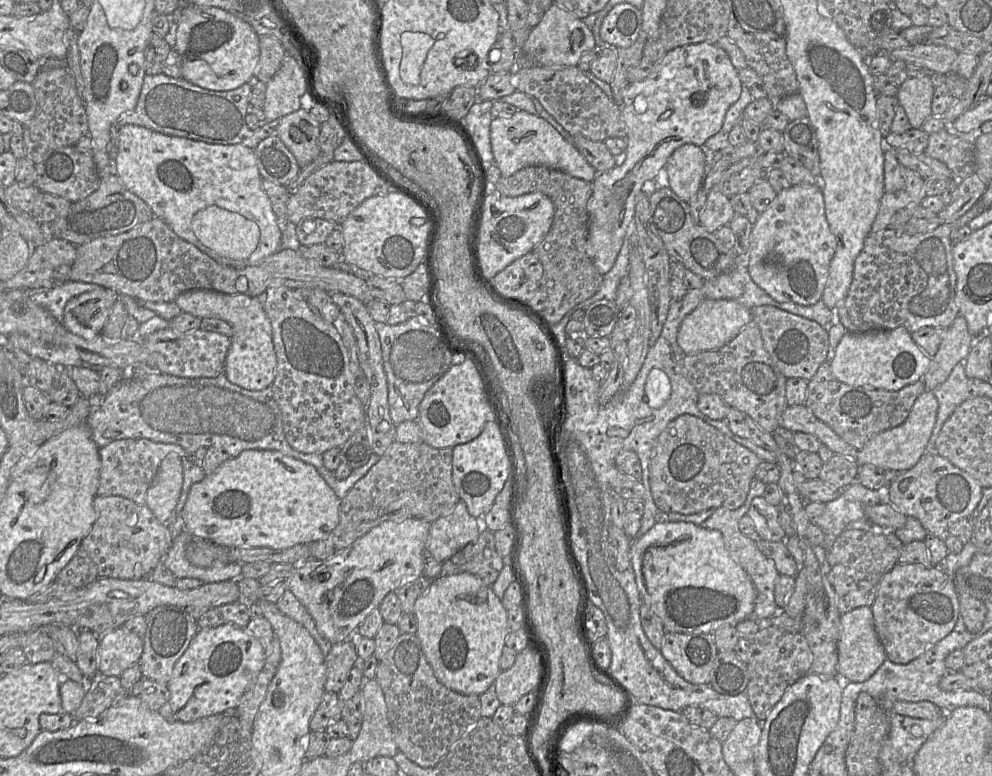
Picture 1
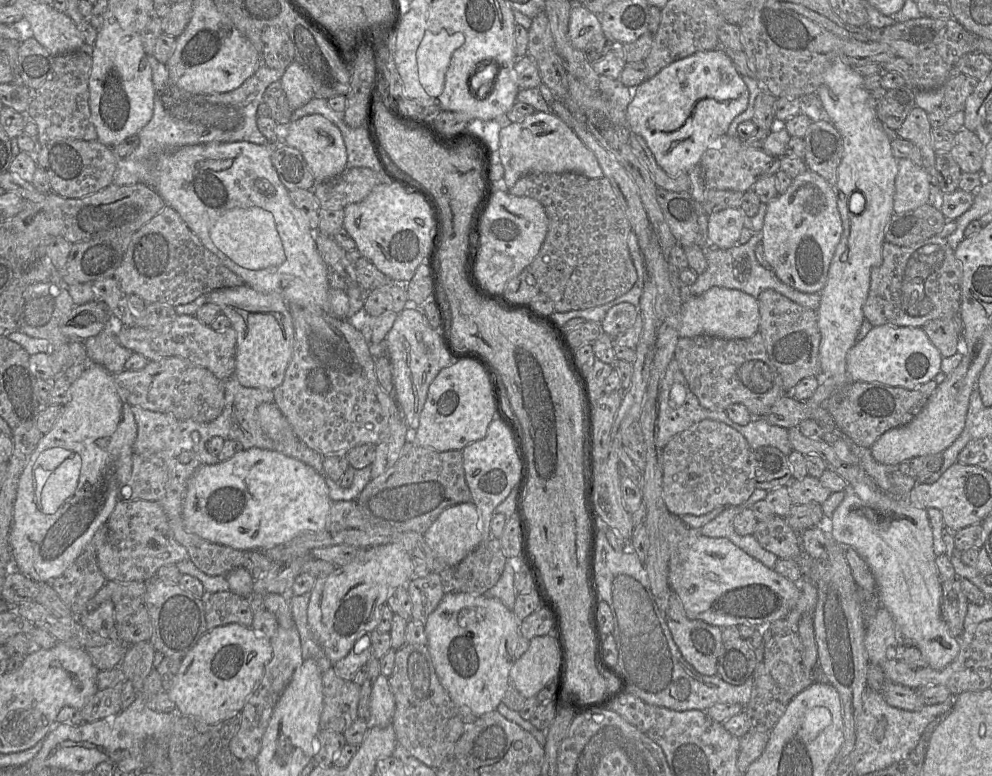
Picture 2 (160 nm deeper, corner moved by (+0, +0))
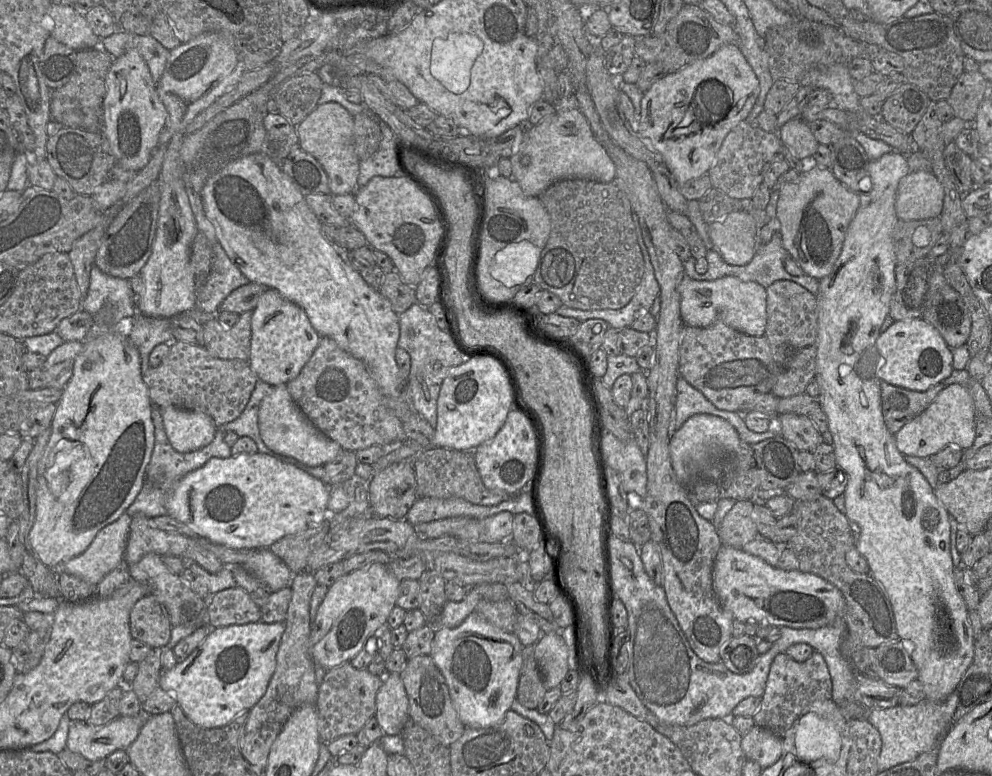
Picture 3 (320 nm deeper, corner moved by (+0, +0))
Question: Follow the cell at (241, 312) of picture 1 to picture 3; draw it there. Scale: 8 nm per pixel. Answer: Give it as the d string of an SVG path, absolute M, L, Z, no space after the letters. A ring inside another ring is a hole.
M268 288L252 309L250 353L247 361L259 380L271 386L287 384L299 375L309 361L319 344L320 337L300 306L282 296L277 290Z

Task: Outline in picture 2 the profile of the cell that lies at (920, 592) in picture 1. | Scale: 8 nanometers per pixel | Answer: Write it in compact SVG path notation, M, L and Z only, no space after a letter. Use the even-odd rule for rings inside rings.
M961 579L944 580L941 583L941 614L950 633L959 637L964 631L964 620L968 610L968 600L961 587Z

